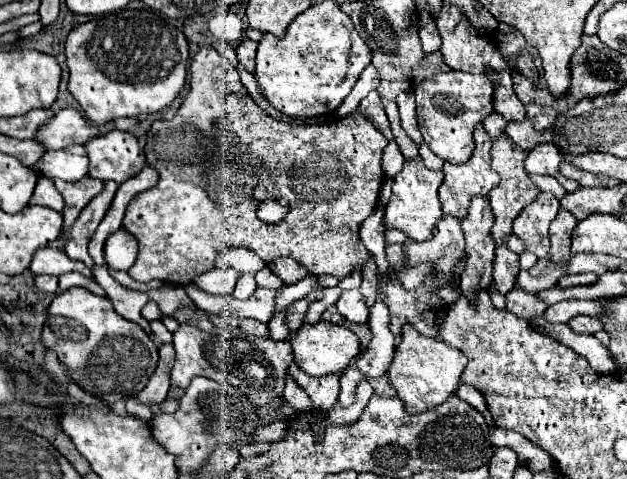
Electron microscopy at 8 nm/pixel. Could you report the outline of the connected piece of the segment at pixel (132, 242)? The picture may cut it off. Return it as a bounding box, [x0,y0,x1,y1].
[105,229,138,271]

